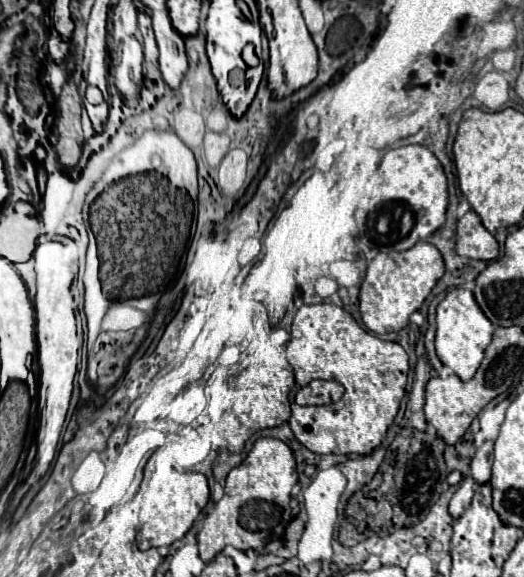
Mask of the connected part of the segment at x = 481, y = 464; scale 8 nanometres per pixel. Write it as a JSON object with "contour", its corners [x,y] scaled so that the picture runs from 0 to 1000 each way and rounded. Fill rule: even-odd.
{"contour":[[[941,763],[922,766],[922,773],[910,780],[910,787],[899,797],[899,825],[922,839],[937,828],[937,804],[941,804]]]}

